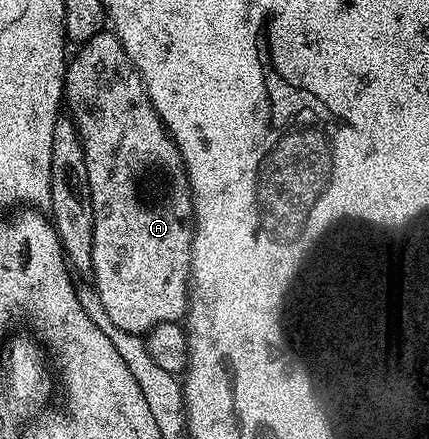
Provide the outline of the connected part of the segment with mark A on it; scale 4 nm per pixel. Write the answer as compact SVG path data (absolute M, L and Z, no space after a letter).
M104 31L93 35L93 39L82 42L78 46L79 54L72 56L67 61L67 74L63 80L63 95L65 98L66 112L74 119L79 127L79 138L83 141L85 151L85 167L89 171L89 187L93 199L93 267L91 273L95 277L93 292L99 297L101 307L105 307L105 315L109 315L109 323L126 333L145 335L153 327L170 321L182 322L187 315L187 302L189 300L189 286L191 283L191 248L195 234L195 200L191 198L191 184L187 178L187 168L179 154L175 141L164 127L163 120L157 115L153 103L143 86L141 75L137 67L125 55L125 47L117 39L117 35Z

